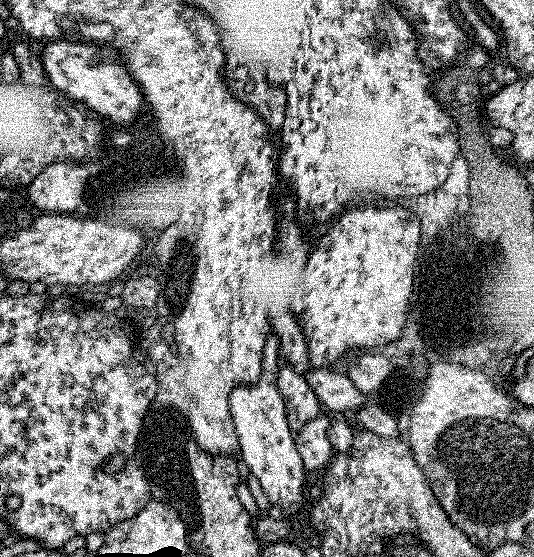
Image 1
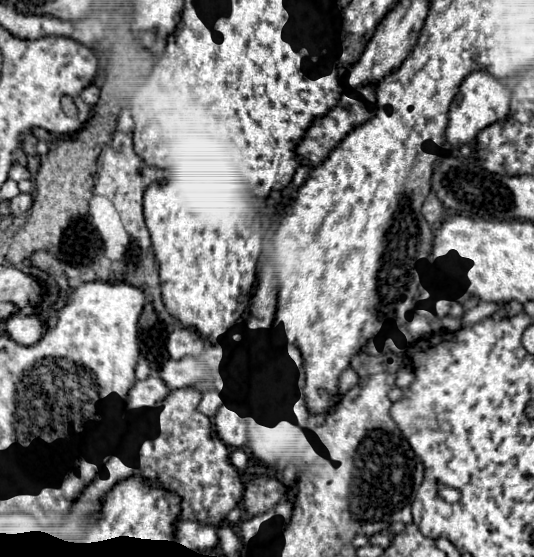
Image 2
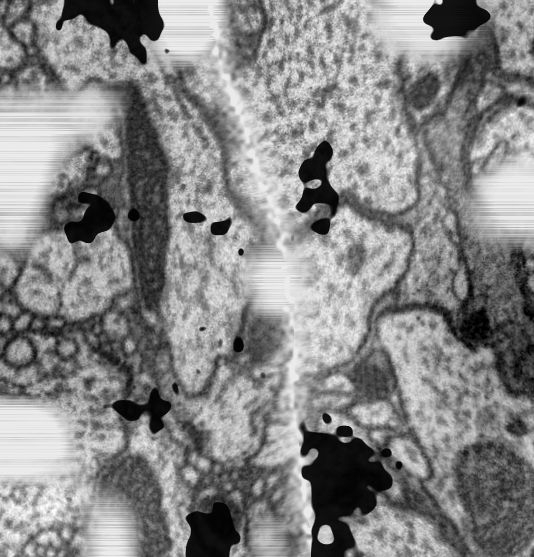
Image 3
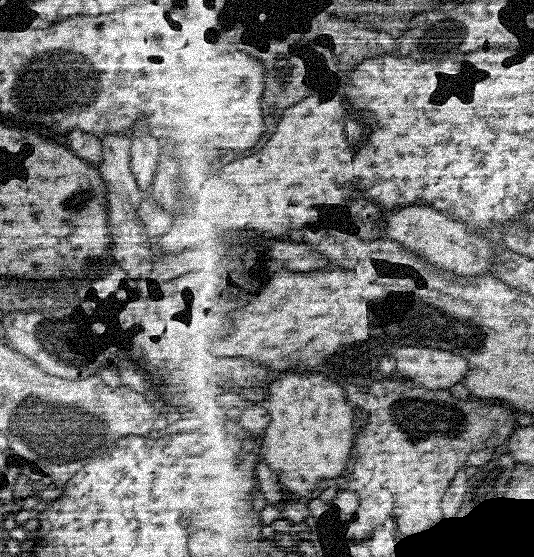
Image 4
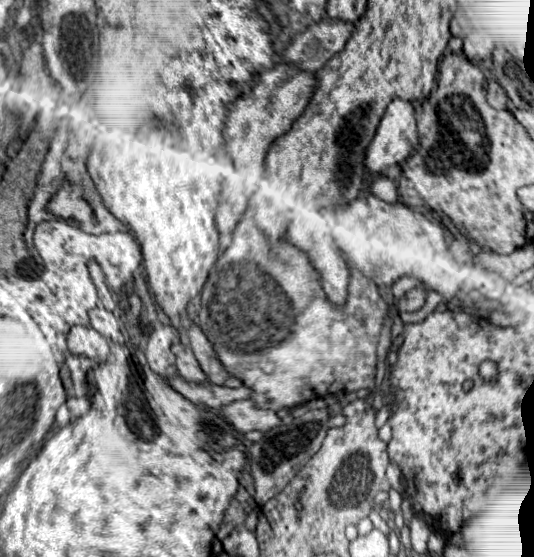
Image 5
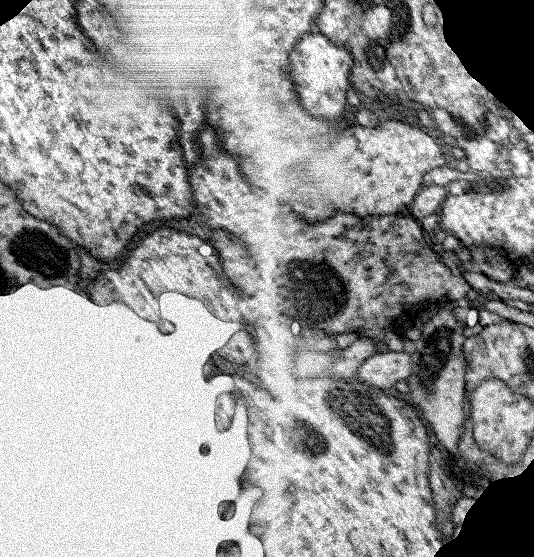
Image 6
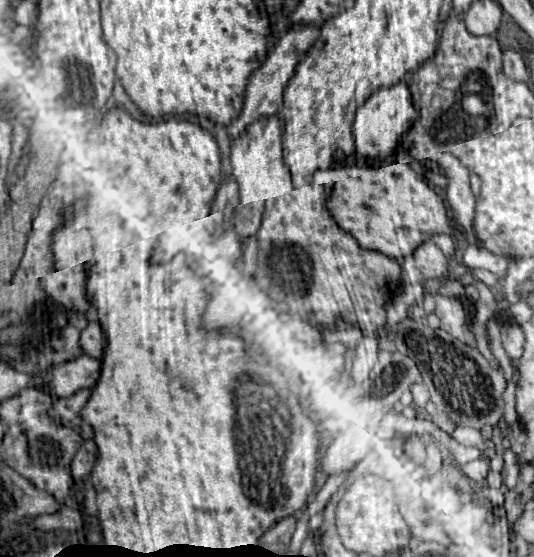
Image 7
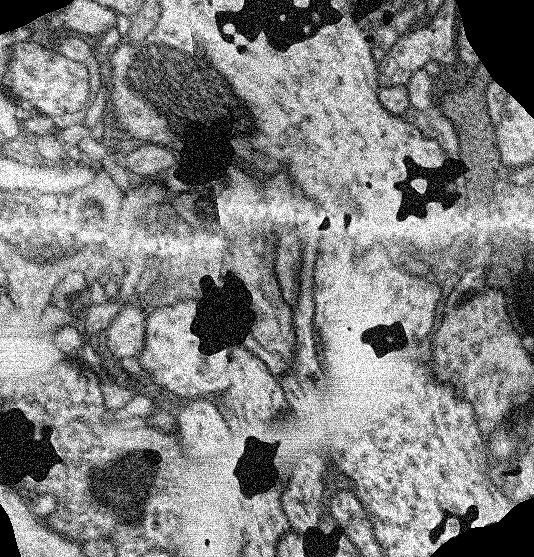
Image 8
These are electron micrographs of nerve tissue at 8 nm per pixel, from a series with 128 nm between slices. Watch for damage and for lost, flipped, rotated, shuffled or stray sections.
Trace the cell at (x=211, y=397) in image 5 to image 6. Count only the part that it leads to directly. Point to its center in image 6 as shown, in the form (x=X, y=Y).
(x=345, y=366)

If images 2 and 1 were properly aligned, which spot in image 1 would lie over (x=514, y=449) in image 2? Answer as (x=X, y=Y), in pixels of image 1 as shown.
(x=38, y=413)

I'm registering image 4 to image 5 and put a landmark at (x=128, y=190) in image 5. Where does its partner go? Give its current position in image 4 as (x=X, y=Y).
(x=315, y=130)

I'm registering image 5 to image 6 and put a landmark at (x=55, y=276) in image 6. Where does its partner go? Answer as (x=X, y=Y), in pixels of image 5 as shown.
(x=71, y=82)

